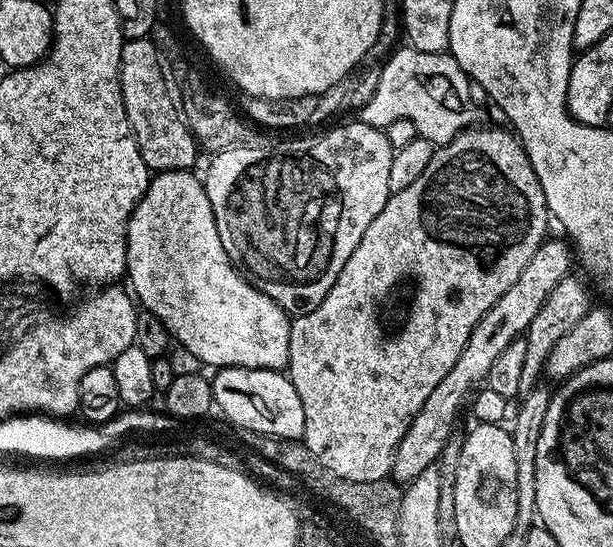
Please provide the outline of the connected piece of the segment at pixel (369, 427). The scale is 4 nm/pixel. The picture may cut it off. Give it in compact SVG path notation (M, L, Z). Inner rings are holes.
M473 125L460 135L454 136L449 143L437 146L432 153L430 165L419 175L407 189L391 192L378 217L370 221L366 233L362 233L362 241L358 241L358 249L350 253L350 261L342 265L342 273L334 281L330 293L318 306L297 314L292 319L290 329L290 357L286 374L288 380L298 389L298 397L302 400L302 413L306 413L306 429L303 442L308 447L308 454L319 461L332 475L346 481L382 481L392 474L394 453L398 449L398 441L406 437L406 429L410 429L410 421L422 409L426 397L434 393L438 381L454 369L454 361L462 357L462 349L466 349L466 341L470 341L470 333L482 321L484 314L522 277L522 269L534 257L534 253L549 234L550 216L546 197L542 193L542 185L534 173L524 152L524 146L511 130L500 127L480 127Z

